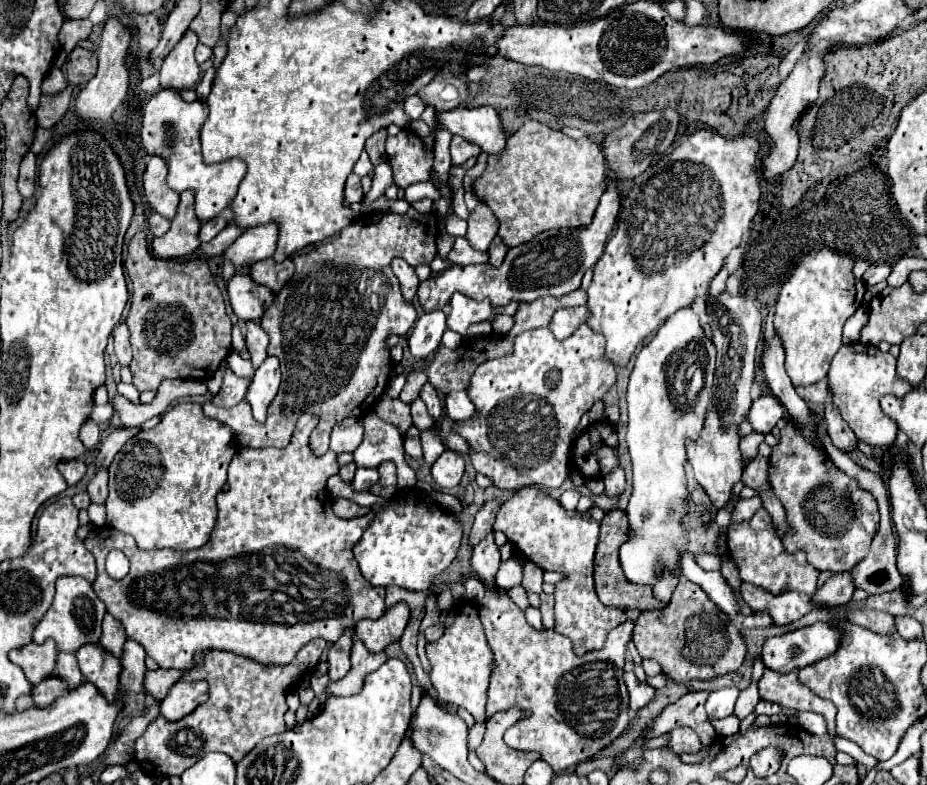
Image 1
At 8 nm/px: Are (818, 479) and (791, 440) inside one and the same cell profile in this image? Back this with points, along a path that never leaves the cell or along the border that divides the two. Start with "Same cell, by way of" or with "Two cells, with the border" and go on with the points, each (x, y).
Same cell, by way of (811, 457)

